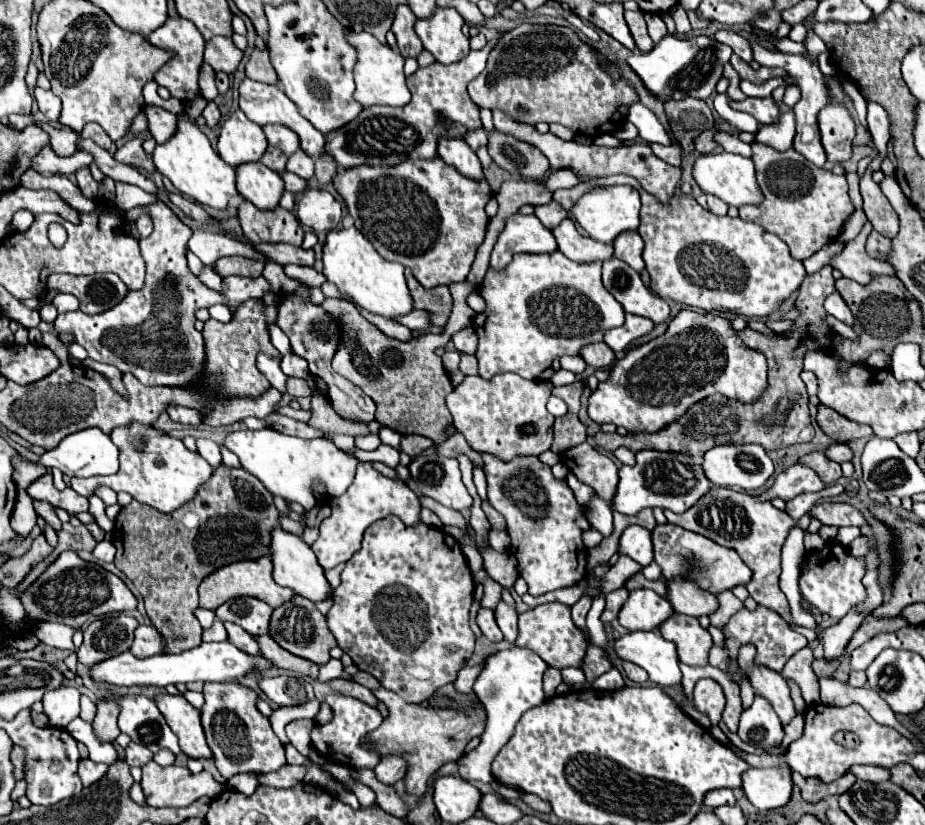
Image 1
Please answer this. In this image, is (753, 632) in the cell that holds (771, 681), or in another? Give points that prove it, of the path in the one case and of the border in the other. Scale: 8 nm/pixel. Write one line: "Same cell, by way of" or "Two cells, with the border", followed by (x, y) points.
Two cells, with the border (738, 661), (739, 650), (743, 646), (750, 644), (755, 647), (754, 663), (756, 665), (766, 666), (768, 669), (776, 671), (776, 673), (781, 673)

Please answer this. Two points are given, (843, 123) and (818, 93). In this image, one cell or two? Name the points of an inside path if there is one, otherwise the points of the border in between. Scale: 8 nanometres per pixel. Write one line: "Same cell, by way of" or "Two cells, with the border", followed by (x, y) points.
Two cells, with the border (827, 160), (819, 132), (818, 115), (832, 101)

